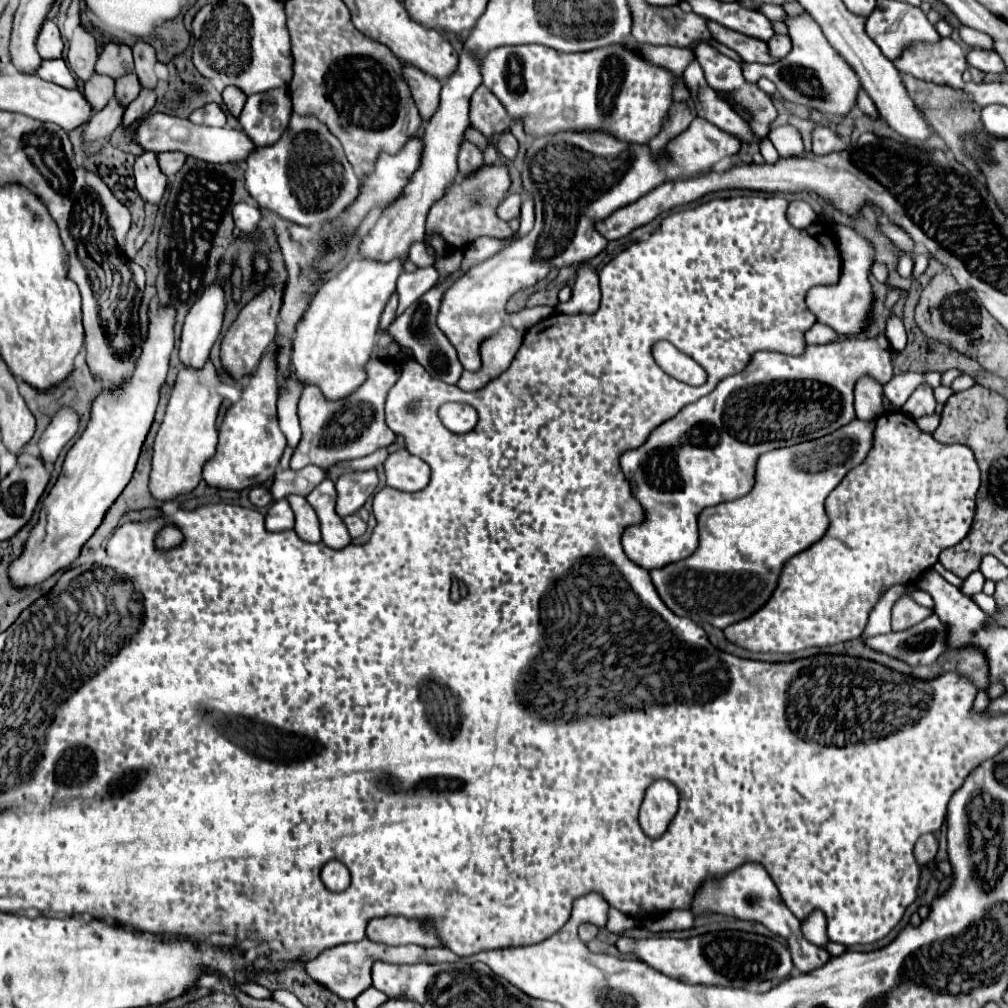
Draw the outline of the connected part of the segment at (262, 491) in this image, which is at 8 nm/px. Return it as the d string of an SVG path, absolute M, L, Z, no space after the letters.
M262 485L252 487L248 498L250 498L250 502L252 502L255 507L259 508L267 506L272 501L269 489Z

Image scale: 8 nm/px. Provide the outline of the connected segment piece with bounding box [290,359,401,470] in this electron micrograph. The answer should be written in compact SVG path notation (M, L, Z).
M376 359L368 360L364 370L364 384L342 400L326 400L318 386L304 388L298 404L302 438L290 460L292 470L300 470L308 464L316 464L326 470L338 462L368 456L378 448L390 446L396 440L396 434L384 422L384 396L400 378L401 367L393 361Z

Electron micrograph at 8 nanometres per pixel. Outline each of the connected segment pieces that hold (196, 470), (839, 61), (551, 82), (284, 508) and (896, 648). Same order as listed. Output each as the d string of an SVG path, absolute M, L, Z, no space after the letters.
M208 362L200 372L190 368L180 368L176 386L172 390L166 416L160 424L160 430L154 440L154 454L152 454L152 472L150 472L150 494L160 502L176 500L182 494L190 494L200 478L202 468L208 458L216 452L218 430L216 430L216 416L222 404L222 396L216 394L216 384L220 382L218 370Z
M808 14L788 16L784 24L788 26L788 36L792 38L792 52L782 58L782 62L776 62L774 66L760 66L760 64L742 64L744 78L748 82L758 82L760 76L766 76L772 80L784 100L790 100L794 104L802 104L806 108L820 110L822 114L848 114L856 106L856 94L860 90L860 82L856 72L850 68L850 64L832 48L832 44L822 34L818 22Z
M538 44L498 46L480 58L480 72L482 84L492 90L500 102L504 102L512 118L524 120L524 130L532 138L552 134L556 130L610 130L610 134L624 142L648 144L660 132L660 126L668 116L674 84L668 70L648 66L648 62L624 44L574 54L560 54L558 50Z
M288 500L272 502L272 506L268 508L268 514L265 515L265 526L267 530L273 532L294 528L294 512L292 512Z
M930 614L908 630L872 636L866 642L908 664L932 664L948 650L948 628L936 614Z

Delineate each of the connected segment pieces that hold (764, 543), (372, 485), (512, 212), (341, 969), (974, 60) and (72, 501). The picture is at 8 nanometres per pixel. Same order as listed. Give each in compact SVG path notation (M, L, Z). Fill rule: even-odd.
M856 418L850 424L842 426L840 430L828 436L822 436L818 440L762 454L758 460L756 486L752 488L752 492L748 492L738 500L730 500L730 502L722 502L718 506L706 508L700 514L698 518L700 546L696 554L692 554L684 562L676 562L666 568L650 572L652 582L660 598L664 600L664 604L676 616L686 616L698 624L710 622L712 626L722 630L758 612L770 600L774 592L774 584L780 578L782 566L792 556L806 550L826 534L830 520L824 510L824 500L852 468L864 462L874 442L874 426L876 426L876 420Z
M364 470L364 472L344 472L336 480L336 492L338 492L338 502L336 502L336 512L338 516L350 516L358 512L366 500L372 496L372 492L378 486L378 472L376 470Z
M510 194L502 204L500 204L500 218L504 220L514 220L520 216L520 202L522 202L522 196L520 194Z
M368 938L354 942L354 944L340 944L336 948L330 948L326 952L322 952L318 958L308 960L306 962L306 970L308 974L320 982L322 986L326 986L328 990L332 990L334 994L338 994L344 1000L354 1000L358 998L366 988L372 986L372 964L374 962L388 962L388 964L412 964L412 962L428 962L428 964L440 964L440 962L454 962L460 960L458 956L454 956L452 950L448 948L420 948L420 946L386 946L380 942L372 942Z
M972 48L972 50L966 52L966 62L968 62L968 66L978 68L982 72L994 72L994 74L1006 72L1002 58L994 50L978 50L978 48Z
M172 306L150 308L150 330L142 346L142 356L136 362L134 376L116 390L102 390L94 400L92 418L70 448L64 460L64 472L42 502L40 518L26 538L22 554L8 566L12 588L22 590L38 586L58 570L68 568L98 530L108 508L128 486L140 448L154 420L160 388L168 374L168 360L174 348L174 316L176 310Z

